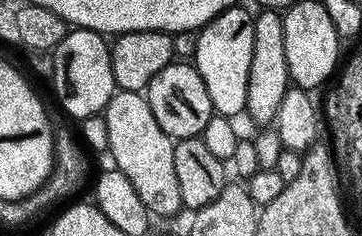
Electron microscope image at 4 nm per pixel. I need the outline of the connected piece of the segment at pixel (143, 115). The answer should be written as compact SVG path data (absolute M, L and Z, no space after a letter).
M115 90L106 106L104 118L108 125L108 155L114 158L113 166L132 181L132 189L136 189L151 216L174 215L178 210L182 211L179 180L173 165L175 140L160 129L145 94Z

